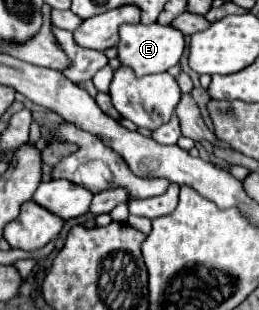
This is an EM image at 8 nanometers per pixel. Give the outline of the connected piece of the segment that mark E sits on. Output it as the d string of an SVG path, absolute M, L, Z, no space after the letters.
M125 23L119 29L119 59L123 65L133 67L137 77L149 75L149 73L161 73L167 71L169 67L177 65L183 51L185 51L185 35L181 31L177 31L171 25L161 25L161 23L151 23L151 25L143 25L143 23Z

